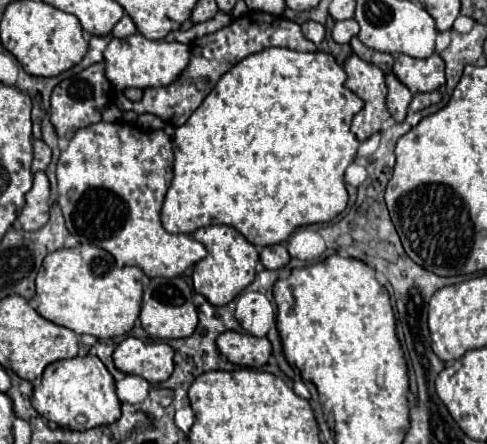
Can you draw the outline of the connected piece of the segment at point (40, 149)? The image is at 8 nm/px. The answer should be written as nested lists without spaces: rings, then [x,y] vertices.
[[[32,140],[32,144],[34,144],[34,162],[32,162],[32,172],[46,170],[46,166],[50,164],[50,158],[52,158],[52,150],[50,150],[42,140]]]

